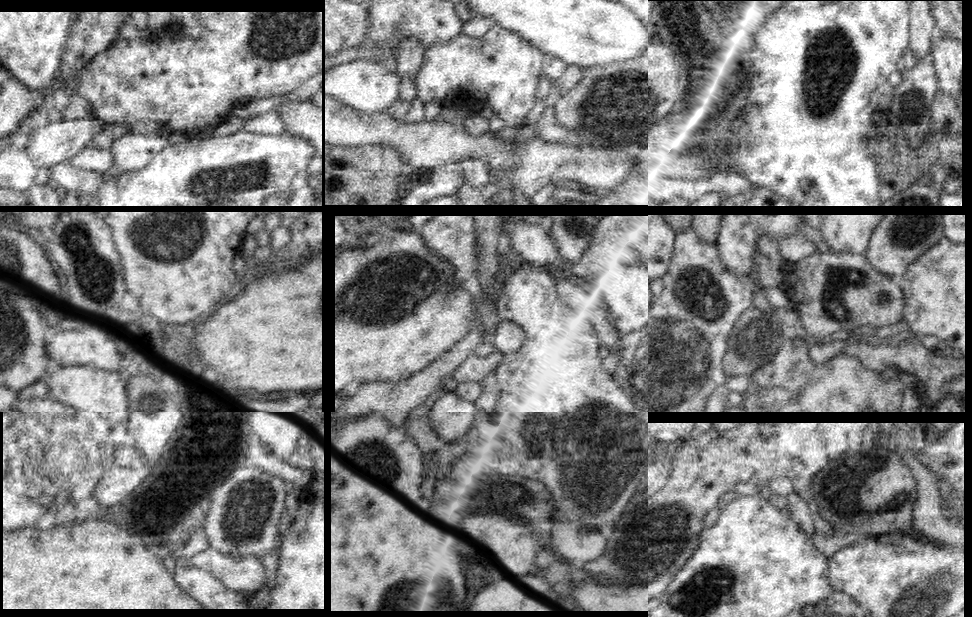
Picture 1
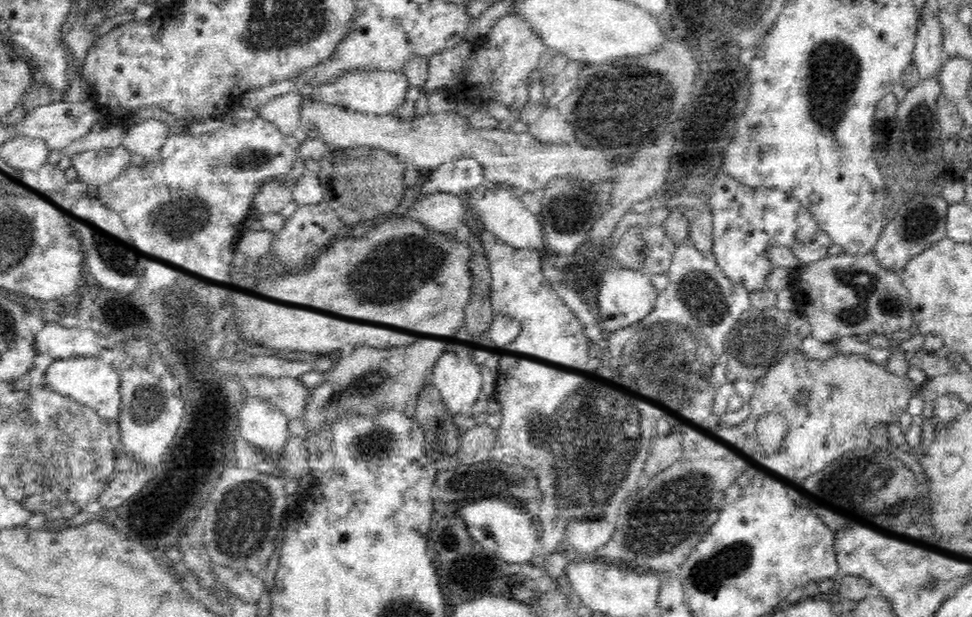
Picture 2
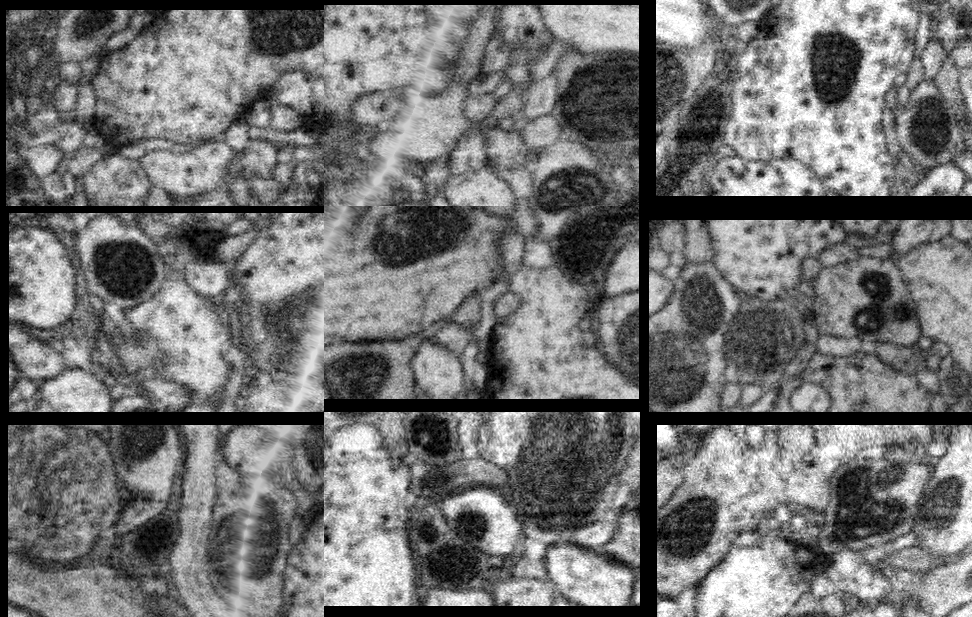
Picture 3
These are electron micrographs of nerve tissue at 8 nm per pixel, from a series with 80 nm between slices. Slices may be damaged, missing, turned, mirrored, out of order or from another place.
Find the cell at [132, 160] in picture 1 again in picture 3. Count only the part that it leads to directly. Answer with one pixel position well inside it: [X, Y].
[185, 177]

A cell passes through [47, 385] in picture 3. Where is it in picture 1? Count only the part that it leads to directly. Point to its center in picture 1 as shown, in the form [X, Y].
[103, 395]

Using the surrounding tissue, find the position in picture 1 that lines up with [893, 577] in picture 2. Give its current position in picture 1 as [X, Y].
[880, 600]

